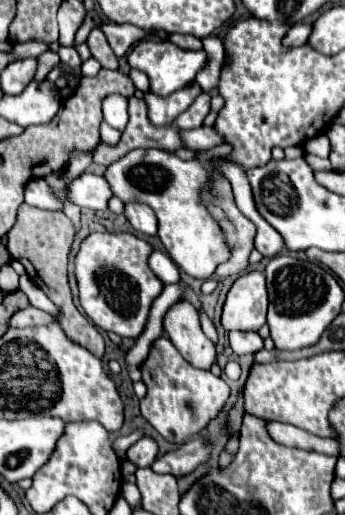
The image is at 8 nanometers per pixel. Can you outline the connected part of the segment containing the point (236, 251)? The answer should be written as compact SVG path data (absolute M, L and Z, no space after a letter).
M212 169L212 173L214 173L212 191L216 193L216 197L206 195L204 201L206 201L208 211L214 215L214 219L224 229L226 241L228 241L228 245L232 249L230 261L218 265L218 269L216 269L216 277L224 279L224 277L238 275L238 273L248 269L248 257L250 257L250 253L254 249L256 227L236 207L230 183L218 171Z

